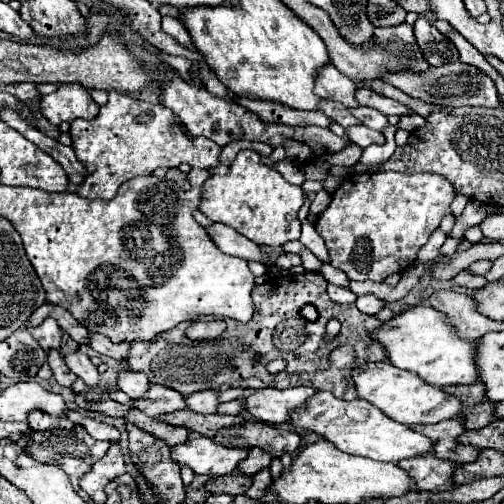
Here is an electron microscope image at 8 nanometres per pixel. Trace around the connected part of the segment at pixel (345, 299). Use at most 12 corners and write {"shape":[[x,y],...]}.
{"shape":[[328,284],[328,296],[338,304],[356,302],[348,288]]}

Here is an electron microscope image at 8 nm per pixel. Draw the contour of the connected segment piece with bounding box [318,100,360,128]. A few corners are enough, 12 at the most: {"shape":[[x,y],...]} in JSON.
{"shape":[[320,100],[330,120],[348,128],[360,124],[350,116],[350,110],[334,100]]}

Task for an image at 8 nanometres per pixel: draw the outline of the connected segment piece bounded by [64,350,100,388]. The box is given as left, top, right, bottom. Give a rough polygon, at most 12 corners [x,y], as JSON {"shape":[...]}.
{"shape":[[84,352],[64,354],[64,362],[88,386],[100,372]]}

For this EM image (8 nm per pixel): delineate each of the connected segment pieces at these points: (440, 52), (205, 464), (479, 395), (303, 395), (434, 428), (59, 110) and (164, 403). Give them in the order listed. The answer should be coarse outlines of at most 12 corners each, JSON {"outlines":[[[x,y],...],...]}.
{"outlines":[[[420,14],[414,36],[430,66],[458,62],[456,46]],[[188,434],[170,448],[172,460],[196,474],[226,476],[248,456]],[[484,384],[444,386],[462,402],[466,430],[480,430],[494,418]],[[262,388],[244,398],[260,422],[282,424],[314,388]],[[460,418],[414,426],[432,440],[432,454],[454,464],[474,462],[478,448],[456,442]],[[80,84],[42,96],[44,118],[58,126],[92,120],[100,106]],[[150,384],[134,408],[148,418],[182,410],[184,396]]]}

